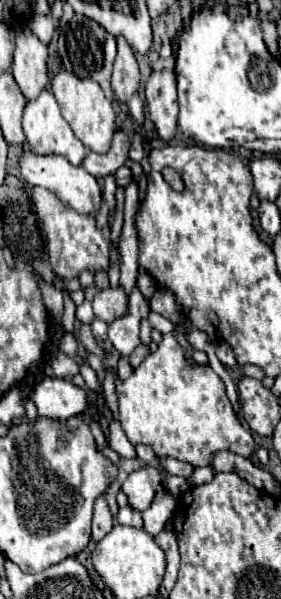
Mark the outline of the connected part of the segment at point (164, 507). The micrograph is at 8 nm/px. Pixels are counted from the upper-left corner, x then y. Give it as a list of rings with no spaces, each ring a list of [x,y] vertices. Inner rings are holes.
[[[169,493],[157,495],[157,499],[153,501],[153,505],[141,513],[141,517],[143,517],[143,529],[149,535],[153,535],[153,537],[157,533],[161,533],[165,521],[173,515],[175,507],[177,507],[177,503],[175,503],[173,495],[169,495]]]

